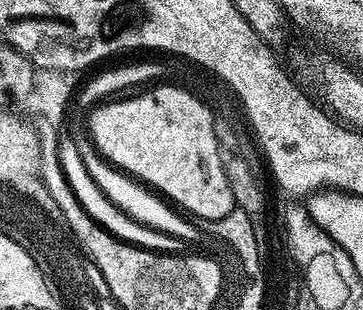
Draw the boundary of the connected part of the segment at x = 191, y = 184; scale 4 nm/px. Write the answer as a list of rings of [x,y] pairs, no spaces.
[[[160,85],[157,89],[142,91],[137,101],[123,104],[119,99],[112,99],[107,103],[97,104],[91,110],[93,113],[88,121],[87,132],[101,157],[117,169],[139,179],[157,194],[163,195],[185,214],[197,218],[200,217],[200,183],[222,181],[222,177],[211,126],[206,123],[204,109],[196,104],[194,96],[195,92],[179,89],[176,85]]]

